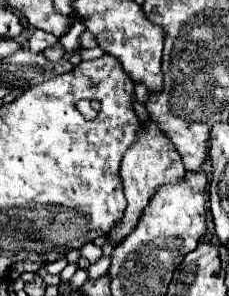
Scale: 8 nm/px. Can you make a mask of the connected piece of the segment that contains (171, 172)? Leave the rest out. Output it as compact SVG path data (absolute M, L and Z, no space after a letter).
M153 119L141 121L141 127L137 131L137 141L127 149L127 153L123 157L123 163L121 163L121 179L123 179L125 197L127 197L125 217L109 235L97 237L97 239L93 239L93 243L97 247L101 247L105 241L119 243L123 237L127 237L133 231L133 227L139 221L139 213L147 207L147 203L153 197L155 189L159 185L177 183L183 177L185 177L185 167L181 163L181 155L177 155L177 149L173 147L173 143L169 143L169 137L161 131L161 127L157 127L157 123L153 123Z

